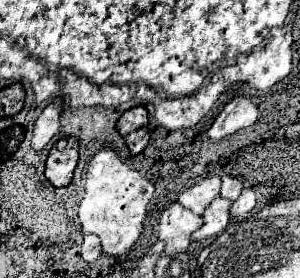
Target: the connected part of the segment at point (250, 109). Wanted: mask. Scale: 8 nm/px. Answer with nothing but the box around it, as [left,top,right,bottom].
[207,95,259,141]

